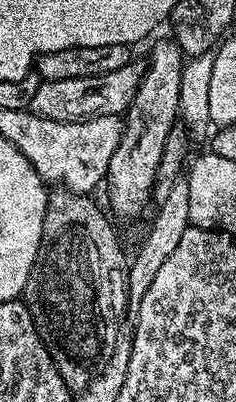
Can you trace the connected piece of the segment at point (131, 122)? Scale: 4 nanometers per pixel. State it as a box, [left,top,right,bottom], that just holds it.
[106,40,186,217]

